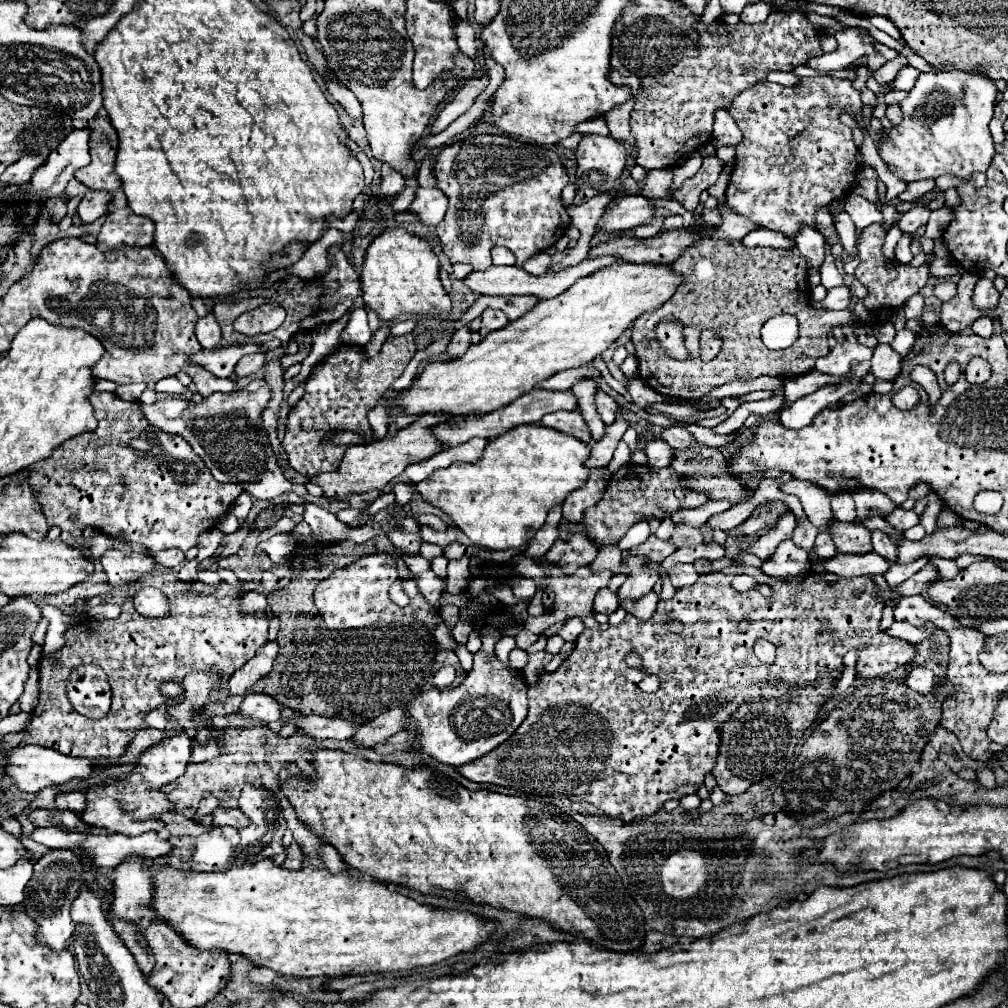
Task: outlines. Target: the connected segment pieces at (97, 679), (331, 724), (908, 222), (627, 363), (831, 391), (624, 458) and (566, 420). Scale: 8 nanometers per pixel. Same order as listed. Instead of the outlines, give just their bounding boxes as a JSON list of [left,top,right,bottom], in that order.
[[66,664,110,718],[280,708,362,740],[898,202,930,234],[622,356,638,383],[780,382,860,428],[608,442,630,472],[540,410,592,444]]

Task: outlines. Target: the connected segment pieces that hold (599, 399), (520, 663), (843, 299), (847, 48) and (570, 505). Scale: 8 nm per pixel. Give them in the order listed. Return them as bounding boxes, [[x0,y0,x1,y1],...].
[[596,392,618,426],[509,648,528,671],[812,286,848,310],[808,28,887,72],[564,468,610,522]]

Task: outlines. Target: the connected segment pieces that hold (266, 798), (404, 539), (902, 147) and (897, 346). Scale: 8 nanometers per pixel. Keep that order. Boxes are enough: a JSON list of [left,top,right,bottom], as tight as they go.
[[238,784,286,864],[388,530,422,554],[878,70,998,184],[890,328,916,356]]

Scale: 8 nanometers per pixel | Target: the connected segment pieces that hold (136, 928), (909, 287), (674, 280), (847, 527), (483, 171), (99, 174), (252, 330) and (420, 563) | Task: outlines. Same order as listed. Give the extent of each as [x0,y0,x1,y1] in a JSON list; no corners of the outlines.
[[108,862,156,978],[856,222,928,324],[398,264,682,416],[830,522,872,554],[434,136,570,270],[74,116,120,192],[234,300,286,336],[394,547,431,575]]

